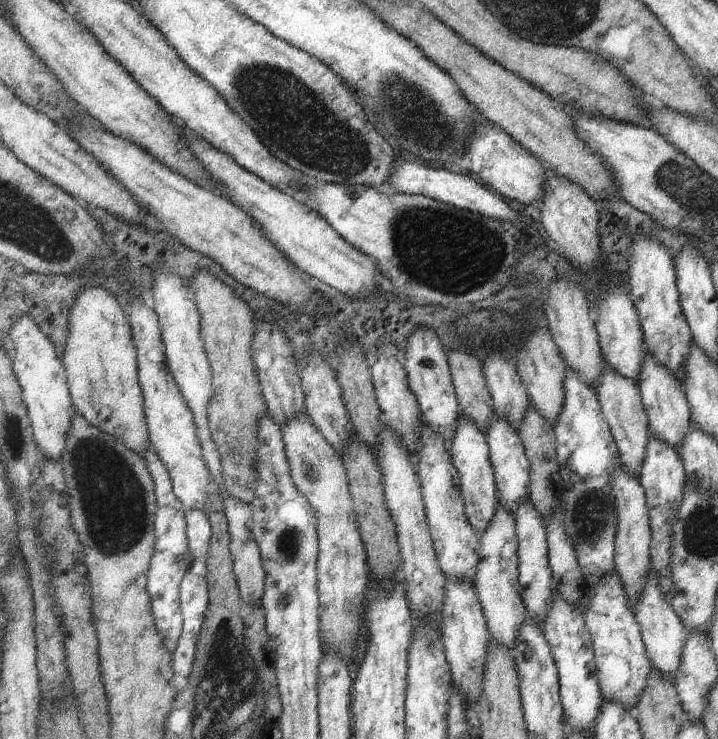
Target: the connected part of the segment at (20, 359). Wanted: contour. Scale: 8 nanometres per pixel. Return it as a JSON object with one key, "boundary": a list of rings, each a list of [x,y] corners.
{"boundary":[[[25,316],[23,320],[16,322],[13,330],[10,330],[9,338],[15,346],[14,371],[21,383],[23,398],[32,418],[34,439],[47,459],[61,462],[66,449],[66,437],[72,430],[78,413],[68,385],[68,370],[59,360],[49,337],[39,330],[32,318]]]}

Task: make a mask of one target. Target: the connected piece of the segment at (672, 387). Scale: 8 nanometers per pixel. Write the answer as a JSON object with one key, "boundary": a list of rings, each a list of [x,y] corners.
{"boundary":[[[644,352],[642,370],[636,386],[639,388],[640,398],[643,400],[649,434],[678,452],[690,425],[689,407],[681,383],[678,383],[664,366],[656,363],[649,353]]]}

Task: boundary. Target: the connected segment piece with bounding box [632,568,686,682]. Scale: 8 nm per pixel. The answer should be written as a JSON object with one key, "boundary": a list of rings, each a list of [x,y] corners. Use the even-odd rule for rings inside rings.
{"boundary":[[[648,569],[648,581],[642,591],[640,600],[632,610],[636,621],[640,625],[640,637],[643,639],[647,658],[653,668],[667,680],[671,681],[680,665],[680,658],[686,634],[684,626],[673,612],[673,609],[663,600],[661,591],[658,589],[656,575],[652,569]]]}

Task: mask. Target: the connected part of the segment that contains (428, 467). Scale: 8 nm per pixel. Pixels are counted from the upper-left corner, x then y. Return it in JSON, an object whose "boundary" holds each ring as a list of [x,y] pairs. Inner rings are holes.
{"boundary":[[[425,421],[422,422],[422,447],[416,456],[414,461],[441,570],[449,579],[476,584],[482,546],[466,516],[464,494],[460,489],[462,480],[444,440]]]}

